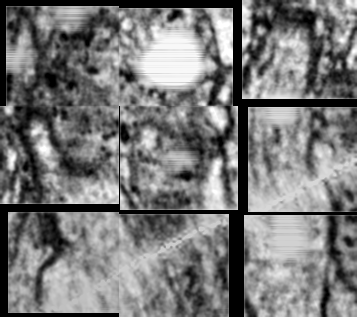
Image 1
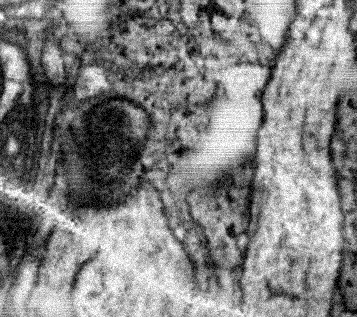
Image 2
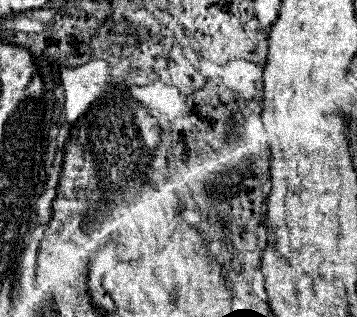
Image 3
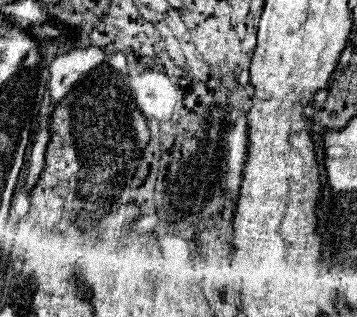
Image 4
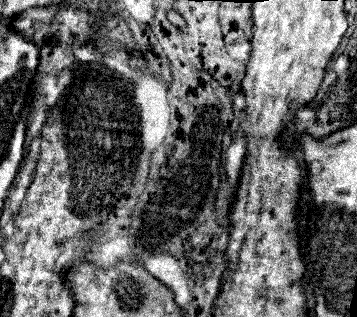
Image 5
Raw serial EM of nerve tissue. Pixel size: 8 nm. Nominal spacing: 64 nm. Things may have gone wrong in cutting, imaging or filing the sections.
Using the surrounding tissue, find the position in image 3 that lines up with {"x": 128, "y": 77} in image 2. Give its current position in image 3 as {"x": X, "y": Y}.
{"x": 125, "y": 79}

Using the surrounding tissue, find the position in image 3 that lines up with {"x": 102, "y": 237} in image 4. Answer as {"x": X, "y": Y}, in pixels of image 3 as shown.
{"x": 138, "y": 234}

